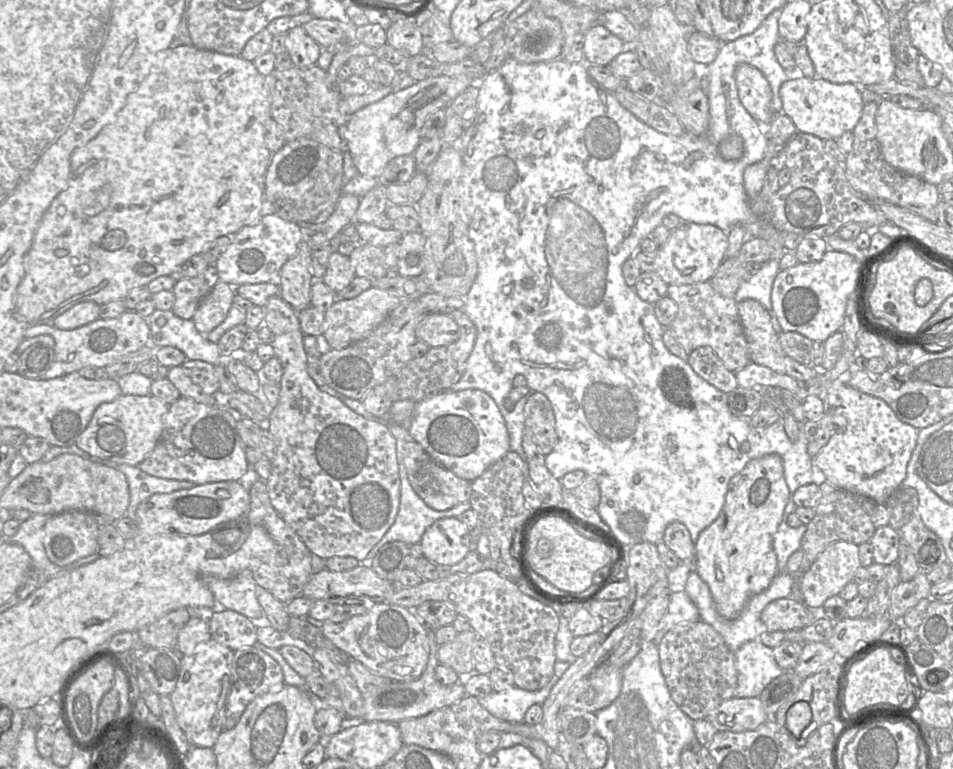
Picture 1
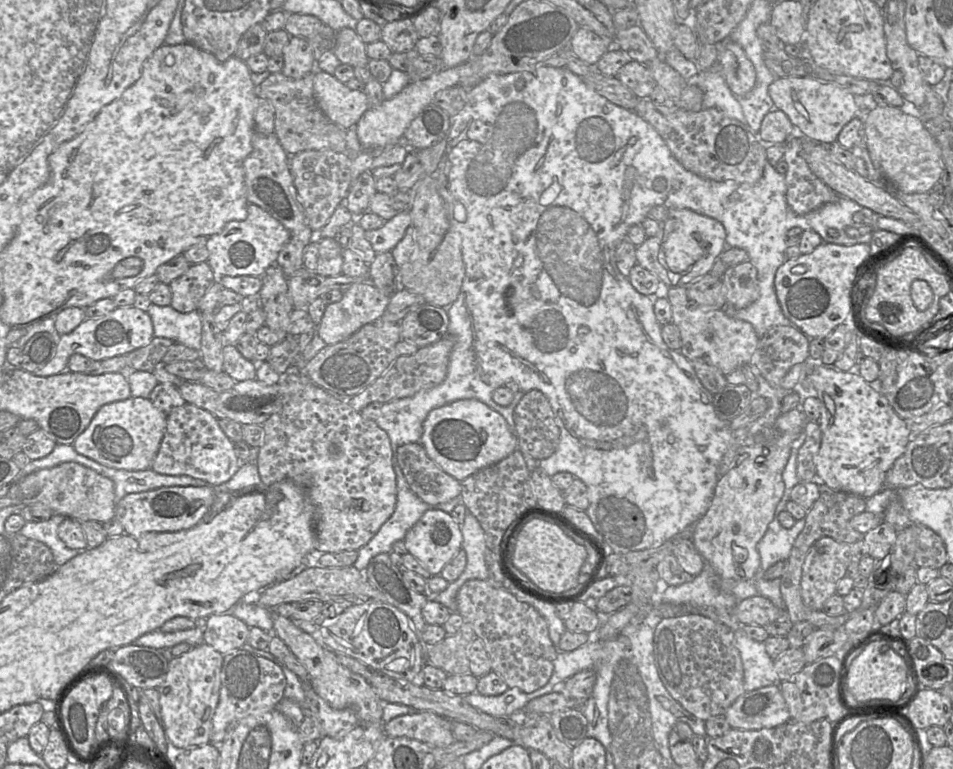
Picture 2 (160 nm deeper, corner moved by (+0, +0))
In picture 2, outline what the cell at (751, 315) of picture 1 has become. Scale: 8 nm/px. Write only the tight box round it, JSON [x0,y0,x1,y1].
[806,362,912,499]

